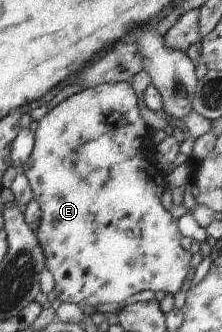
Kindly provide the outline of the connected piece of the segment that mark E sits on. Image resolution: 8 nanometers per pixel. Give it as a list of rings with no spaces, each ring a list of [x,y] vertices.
[[[131,82],[115,84],[102,84],[95,88],[83,89],[81,92],[59,103],[38,121],[38,128],[34,133],[34,147],[30,157],[22,164],[20,171],[27,176],[33,199],[41,208],[41,224],[35,231],[35,237],[43,250],[45,266],[55,279],[54,294],[62,303],[72,303],[91,311],[98,304],[120,303],[129,297],[151,290],[171,293],[173,296],[181,291],[181,287],[188,272],[190,272],[190,259],[192,255],[181,246],[183,236],[178,230],[178,220],[173,218],[169,210],[161,204],[161,197],[166,192],[166,181],[157,175],[156,145],[152,139],[152,130],[146,125],[139,113],[137,94]]]

